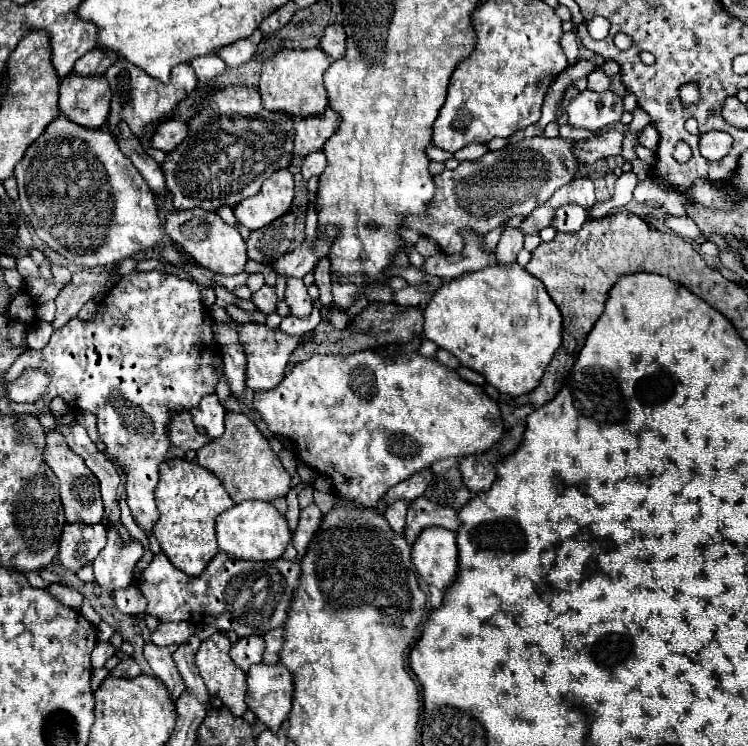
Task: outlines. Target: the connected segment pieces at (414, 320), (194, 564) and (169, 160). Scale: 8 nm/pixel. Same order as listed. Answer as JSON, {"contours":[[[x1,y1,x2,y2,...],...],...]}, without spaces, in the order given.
{"contours":[[[375,302,367,304,351,324,347,324,343,330,337,330,331,322,321,320,315,330,311,330,309,338,305,338,295,352,291,354,291,362,305,362,315,354,321,356,349,356,359,350,365,350,367,346,381,346,381,344,407,344,411,342,413,334,421,334,423,330,423,312,421,308,401,308,393,302]],[[173,458,161,464,155,502,161,516,153,528,153,534,159,540,163,554,187,576,199,576,211,562,211,558,219,552,215,518,221,512,229,510,229,506,233,506,233,500,213,472,199,466,195,460,189,462,185,458]],[[229,86,209,94,205,106,197,108,187,122,187,138,165,156,161,170,165,174,167,192,171,194,173,210,187,210,193,206,215,212,219,206,237,206,241,200,259,192,261,184,277,170,289,168,293,160,293,116,287,112,269,112,261,104,257,88]]]}

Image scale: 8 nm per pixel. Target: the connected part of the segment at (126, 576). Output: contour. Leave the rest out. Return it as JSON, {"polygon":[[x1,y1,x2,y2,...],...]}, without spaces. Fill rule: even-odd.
{"polygon":[[117,528,107,530,107,546,93,560,95,580,101,588,113,592,127,588,133,582,133,568,143,556,143,546,137,540,123,542]]}

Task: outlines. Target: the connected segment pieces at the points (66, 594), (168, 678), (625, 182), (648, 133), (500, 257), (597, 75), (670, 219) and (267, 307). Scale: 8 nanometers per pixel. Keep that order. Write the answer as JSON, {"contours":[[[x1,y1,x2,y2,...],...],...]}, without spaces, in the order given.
{"contours":[[[53,584,53,586,49,586,49,592,53,596,57,596,57,600,61,600,63,604,67,604,75,610,81,608,81,594,77,590,73,590,69,586,63,586,63,584]],[[145,642,143,646,143,656,149,662,153,674,163,680,163,684,169,688,173,700,177,700,181,696,181,692,185,690,185,682,173,662,173,652,178,646,167,646,167,648,159,648,151,642]],[[633,172,621,174,617,178,617,208,625,206,633,198,633,188,637,184,637,176]],[[647,126,647,128,641,132,641,136,639,136,639,144,643,144,645,148,649,148,651,152,655,152,655,150,657,150,657,144,659,144,659,134,657,134,657,130,655,130,653,126]],[[503,224,503,234,497,244,495,262,497,264,511,264,517,258,517,252,523,248,523,232,519,228,509,228]],[[595,68,589,76,587,76,587,88,591,88,593,92,603,92,609,90,609,78,601,72,601,68]],[[669,214,669,216,665,218,665,226,667,226,671,232,679,234,681,238,685,238,685,240,693,240,693,236,699,234,695,222,693,222,689,216,677,218,677,216,671,216,671,214]],[[263,286,259,292,253,294,251,302,255,304,255,308,257,308,261,314,271,314,271,312,275,310,275,304,277,304,275,288,273,288,273,286]]]}

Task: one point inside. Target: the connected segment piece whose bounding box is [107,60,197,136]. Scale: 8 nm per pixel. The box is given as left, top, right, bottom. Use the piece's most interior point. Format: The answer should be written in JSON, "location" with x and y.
{"location":[138,98]}

